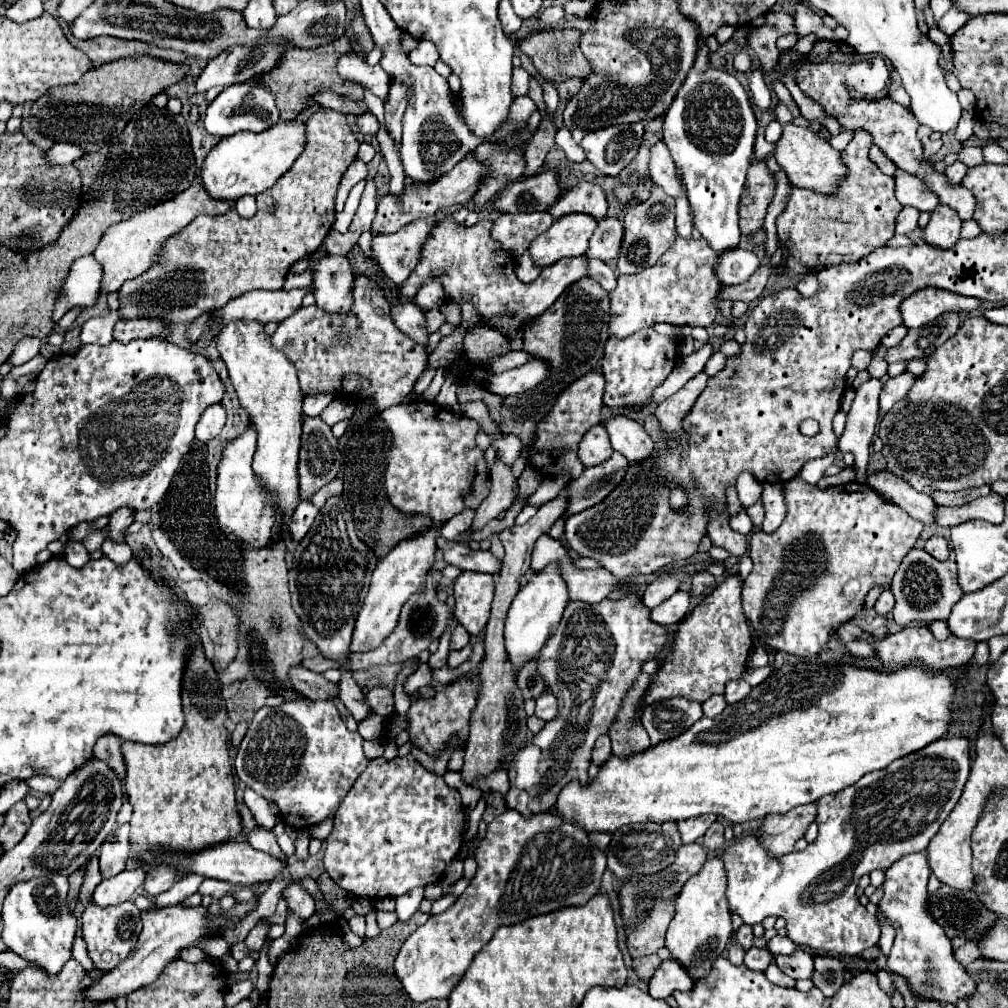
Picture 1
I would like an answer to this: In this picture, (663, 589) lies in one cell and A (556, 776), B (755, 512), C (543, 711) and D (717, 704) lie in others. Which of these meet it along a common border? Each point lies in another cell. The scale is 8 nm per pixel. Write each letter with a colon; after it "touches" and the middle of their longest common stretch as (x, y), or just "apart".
A: touches (644, 604)
B: apart
C: apart
D: apart

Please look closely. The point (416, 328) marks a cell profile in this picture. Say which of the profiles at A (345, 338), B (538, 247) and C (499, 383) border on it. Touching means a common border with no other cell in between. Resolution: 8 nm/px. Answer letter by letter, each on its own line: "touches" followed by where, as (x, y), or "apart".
A: touches (402, 331)
B: apart
C: apart

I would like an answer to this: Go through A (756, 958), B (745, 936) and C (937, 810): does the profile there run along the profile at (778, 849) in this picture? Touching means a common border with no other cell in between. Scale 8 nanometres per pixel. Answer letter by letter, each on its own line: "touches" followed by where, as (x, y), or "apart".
A: apart
B: apart
C: touches (767, 849)

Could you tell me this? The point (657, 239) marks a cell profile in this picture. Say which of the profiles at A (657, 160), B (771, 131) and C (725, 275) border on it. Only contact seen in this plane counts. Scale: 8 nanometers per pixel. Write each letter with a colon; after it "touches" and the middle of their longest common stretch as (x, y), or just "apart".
A: touches (663, 190)
B: apart
C: apart

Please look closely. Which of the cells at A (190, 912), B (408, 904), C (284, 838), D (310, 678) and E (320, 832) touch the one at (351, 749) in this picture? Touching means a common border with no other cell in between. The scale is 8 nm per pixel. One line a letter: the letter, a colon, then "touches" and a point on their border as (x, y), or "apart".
A: apart
B: apart
C: touches (289, 825)
D: touches (315, 700)
E: touches (321, 821)

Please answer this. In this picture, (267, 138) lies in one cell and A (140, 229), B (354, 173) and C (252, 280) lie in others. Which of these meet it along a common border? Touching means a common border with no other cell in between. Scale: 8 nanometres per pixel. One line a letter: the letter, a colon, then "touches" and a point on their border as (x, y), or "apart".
A: touches (211, 195)
B: apart
C: touches (291, 165)

